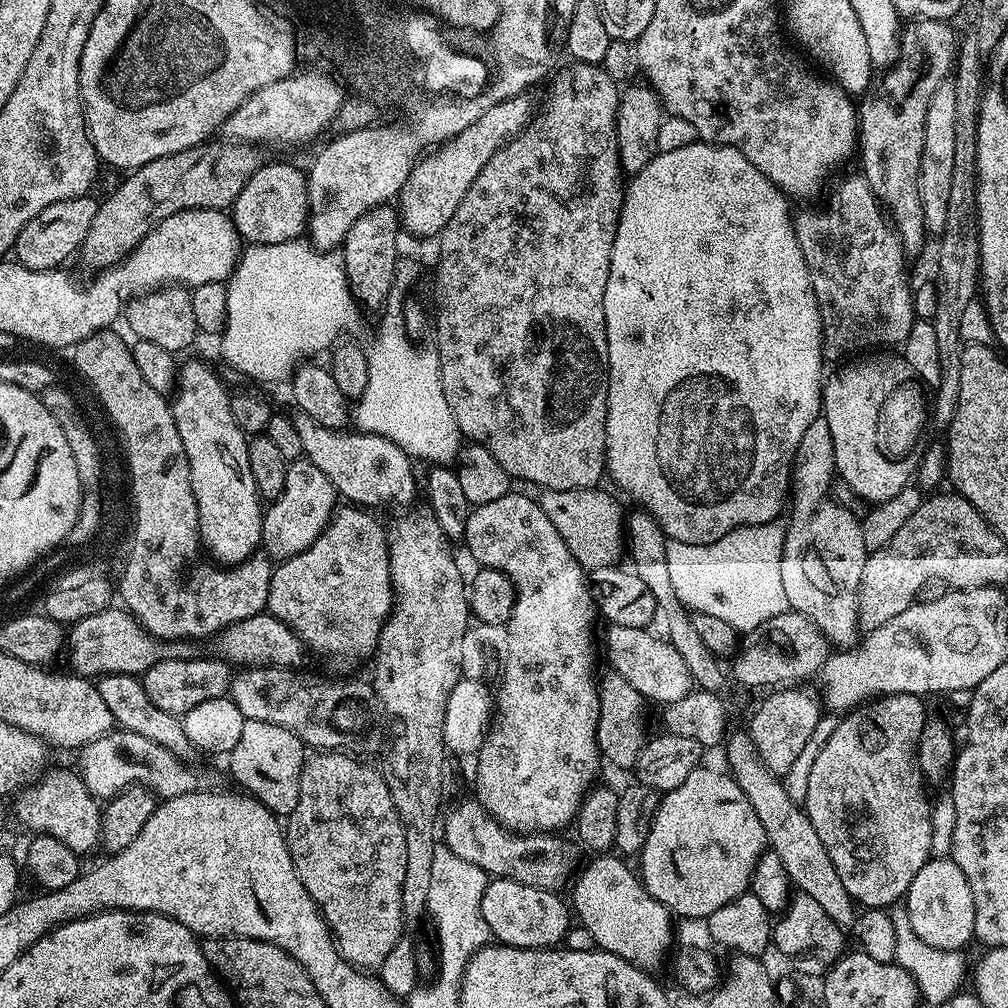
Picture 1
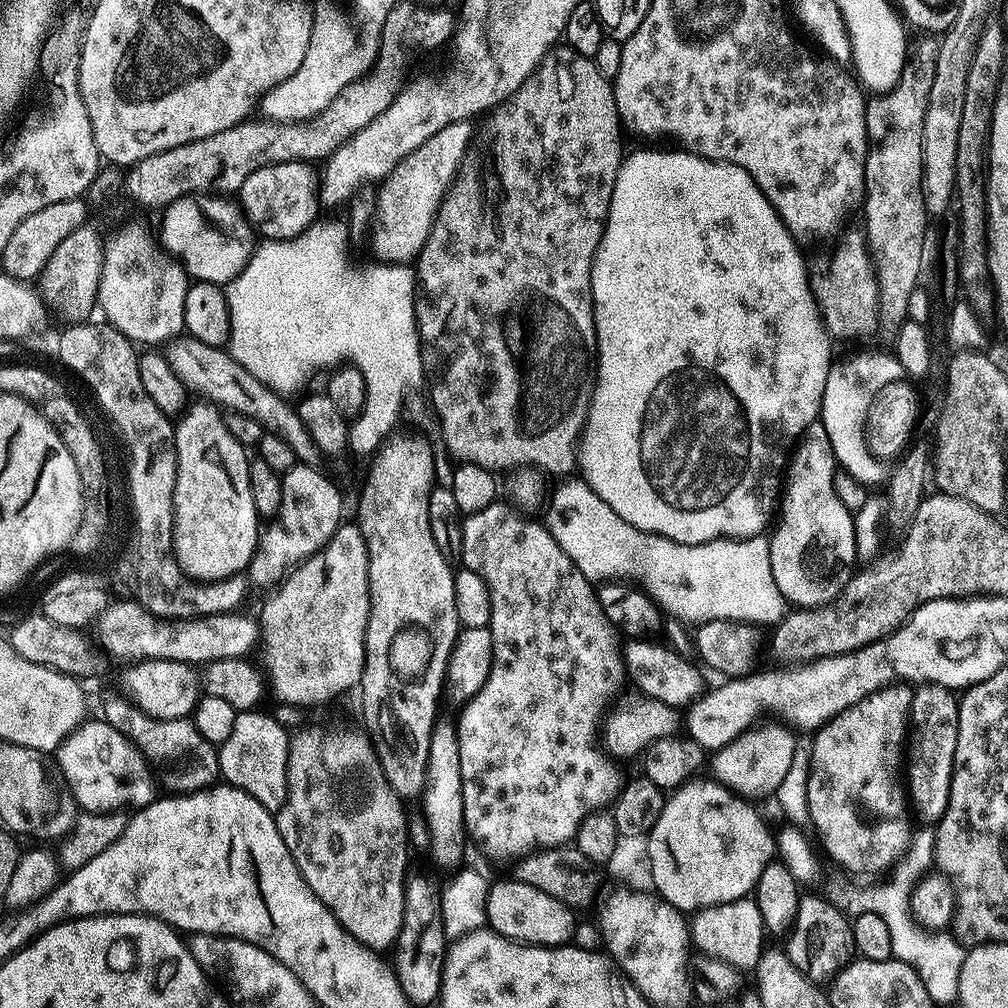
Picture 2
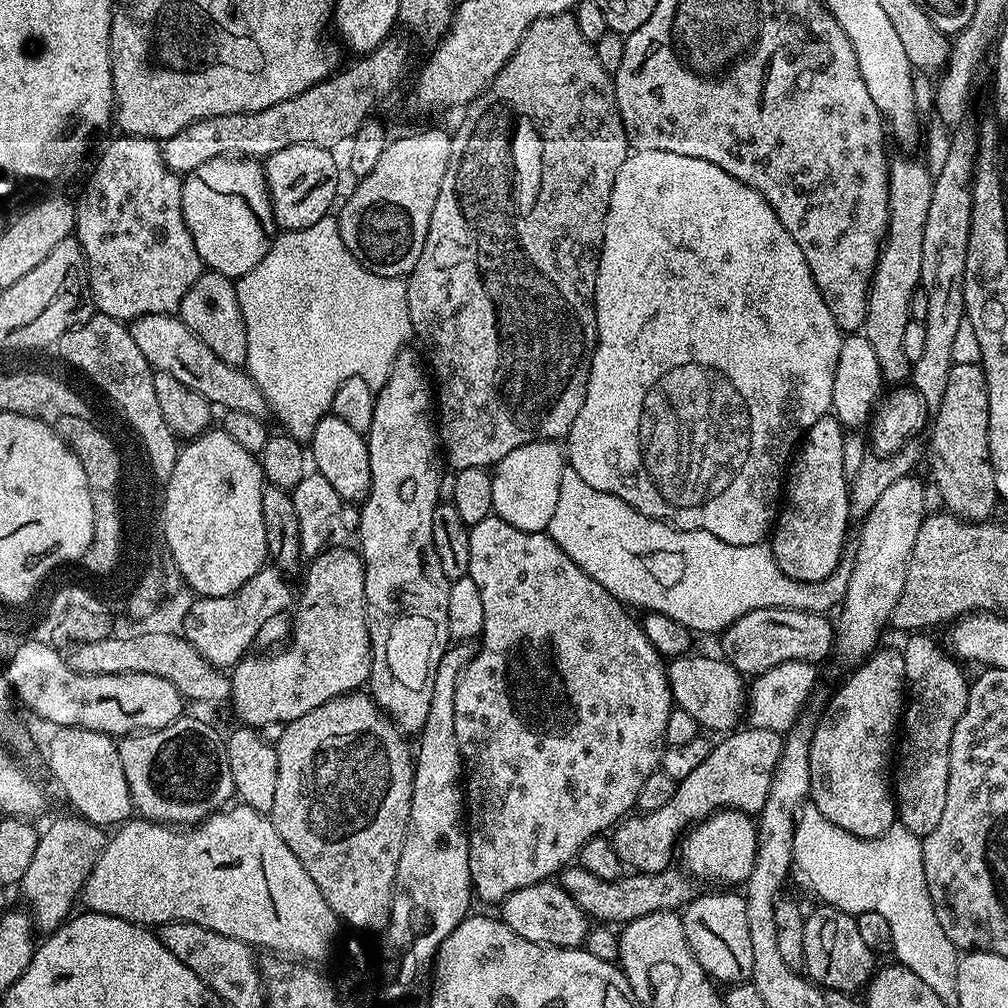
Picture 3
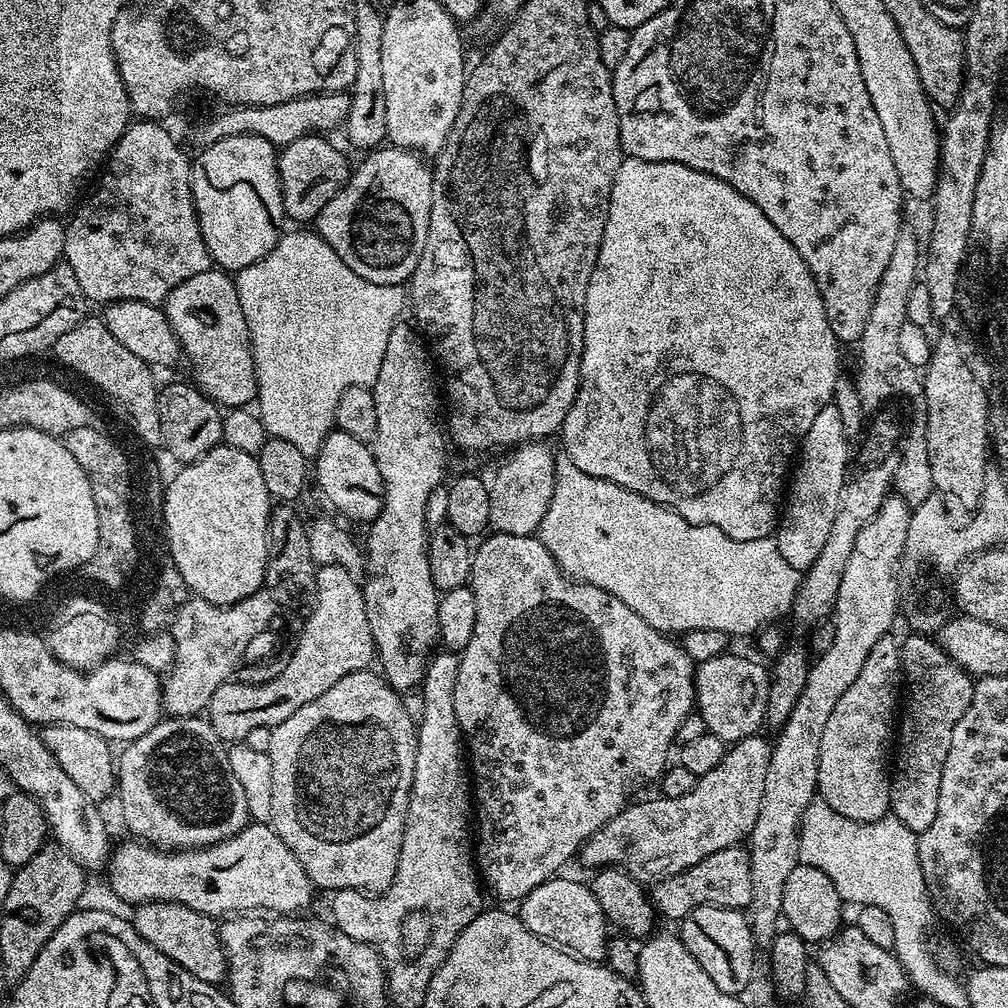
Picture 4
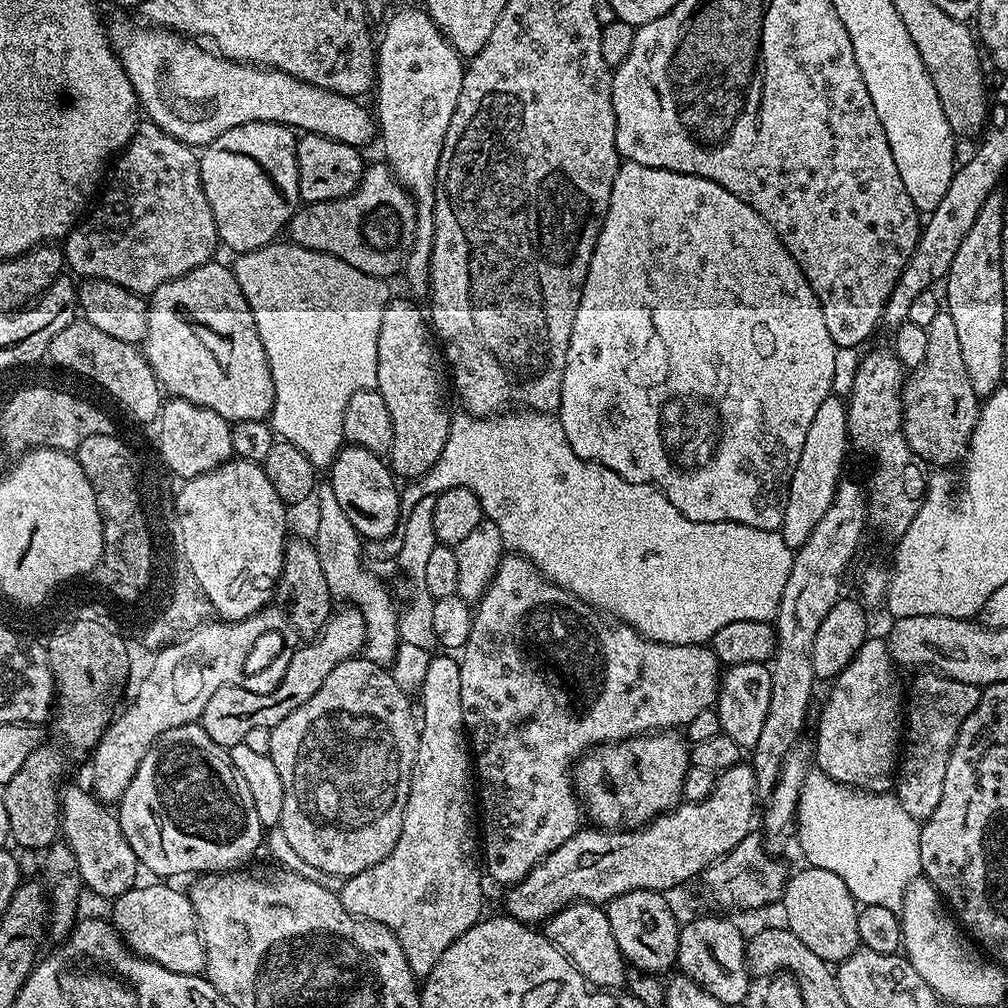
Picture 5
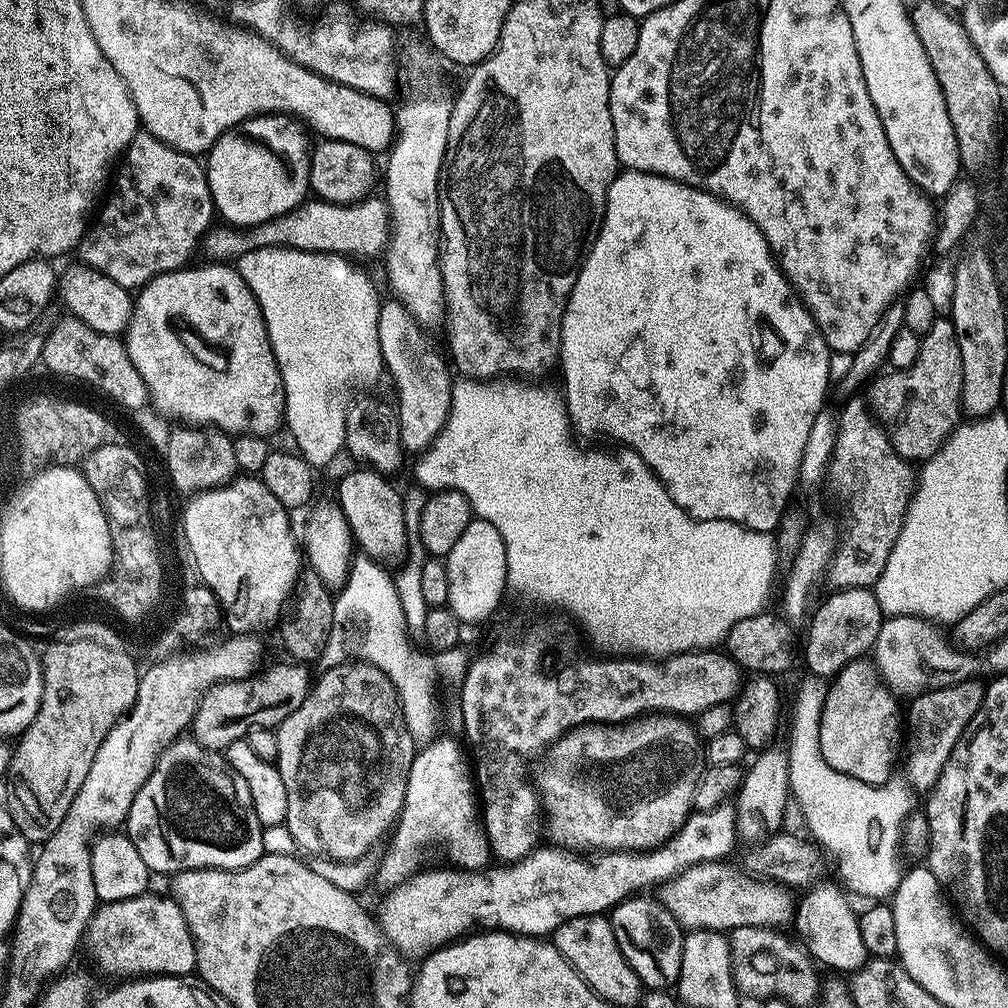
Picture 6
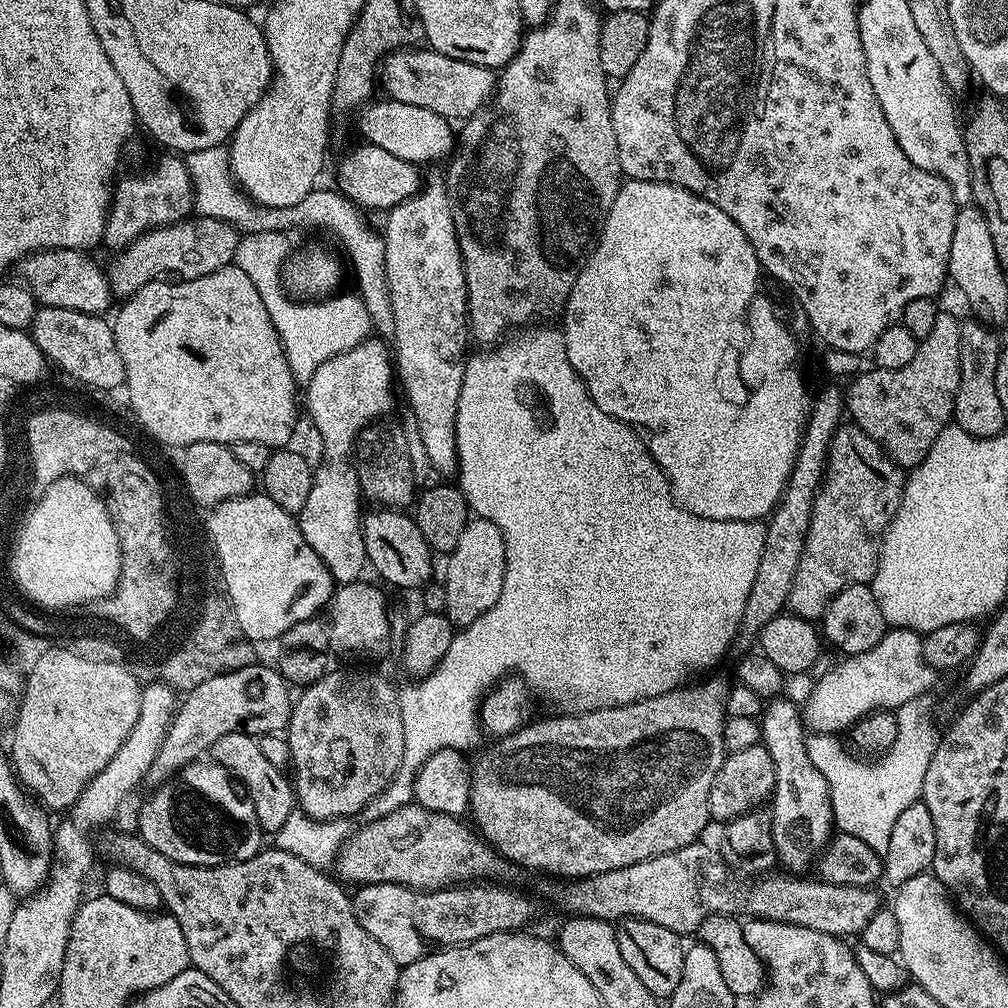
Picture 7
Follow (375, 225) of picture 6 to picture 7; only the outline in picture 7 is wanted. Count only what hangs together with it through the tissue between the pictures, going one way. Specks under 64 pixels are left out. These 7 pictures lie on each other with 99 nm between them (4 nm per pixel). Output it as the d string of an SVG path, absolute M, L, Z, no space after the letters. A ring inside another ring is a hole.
M201 215L144 232L129 248L113 259L116 261L112 265L107 265L106 275L112 295L116 298L132 296L142 290L142 286L159 281L163 272L181 272L181 277L190 280L214 274L235 261L240 237L241 233L236 226Z

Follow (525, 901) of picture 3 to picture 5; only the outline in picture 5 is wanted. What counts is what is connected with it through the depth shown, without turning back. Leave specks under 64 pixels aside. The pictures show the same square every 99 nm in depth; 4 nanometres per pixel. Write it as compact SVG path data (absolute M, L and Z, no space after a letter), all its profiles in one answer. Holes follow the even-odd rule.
M583 902L568 904L546 921L542 931L549 942L582 973L591 987L597 990L620 990L625 987L629 965L618 950L614 930L610 930L610 918L601 905Z

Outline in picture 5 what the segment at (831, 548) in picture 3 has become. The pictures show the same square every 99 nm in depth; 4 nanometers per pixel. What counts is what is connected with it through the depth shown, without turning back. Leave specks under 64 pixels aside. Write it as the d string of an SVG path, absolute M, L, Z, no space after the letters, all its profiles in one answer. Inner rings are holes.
M839 395L828 396L818 406L814 419L810 421L810 430L806 434L806 446L802 446L802 454L798 458L798 466L792 475L788 487L788 500L784 503L784 520L778 529L780 536L790 549L798 549L804 545L806 538L818 526L822 514L830 507L836 493L836 486L842 479L840 471L844 468L844 455L850 452L848 439L848 409Z

